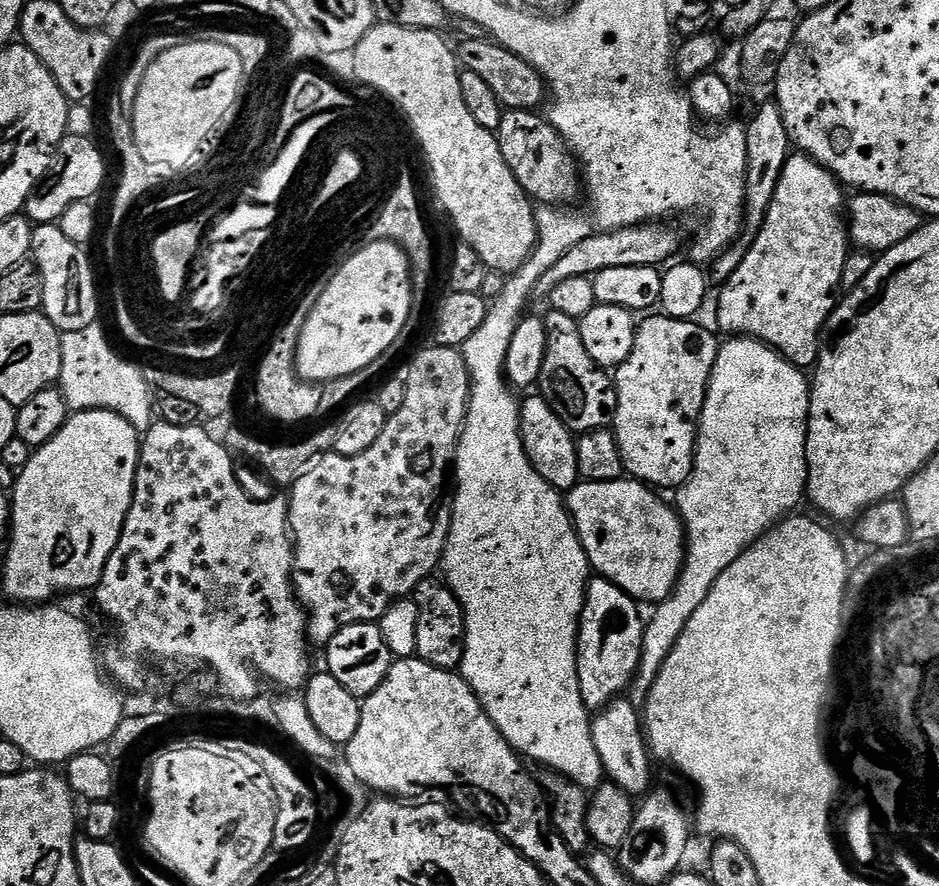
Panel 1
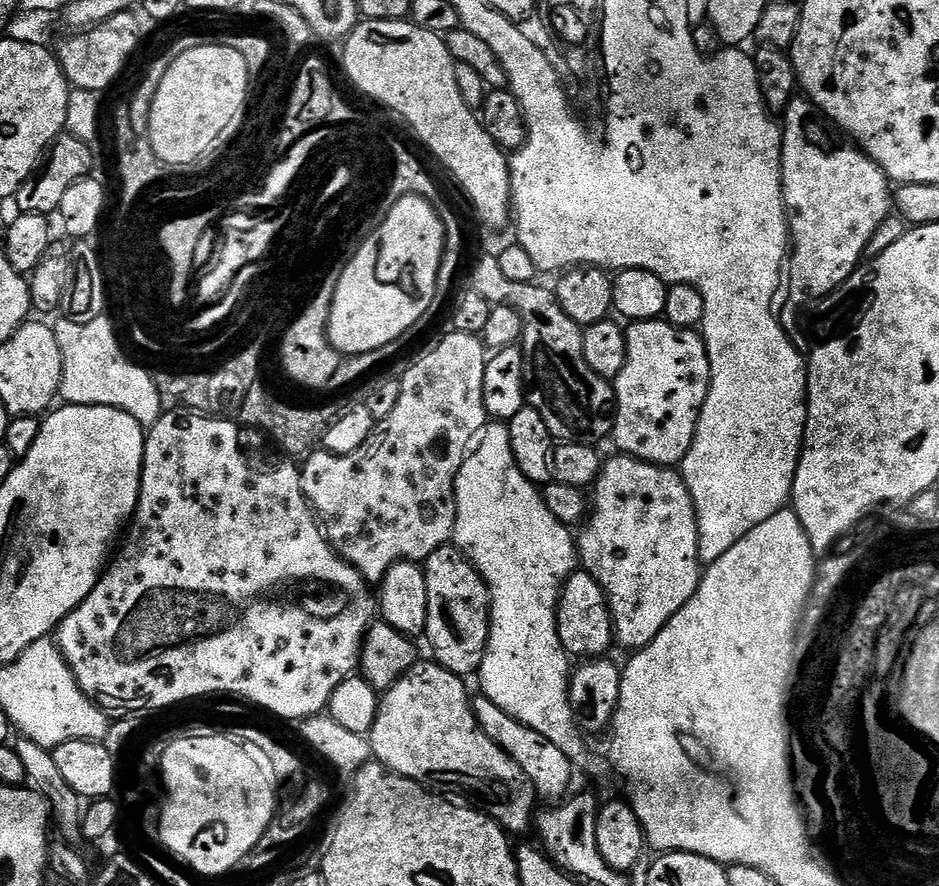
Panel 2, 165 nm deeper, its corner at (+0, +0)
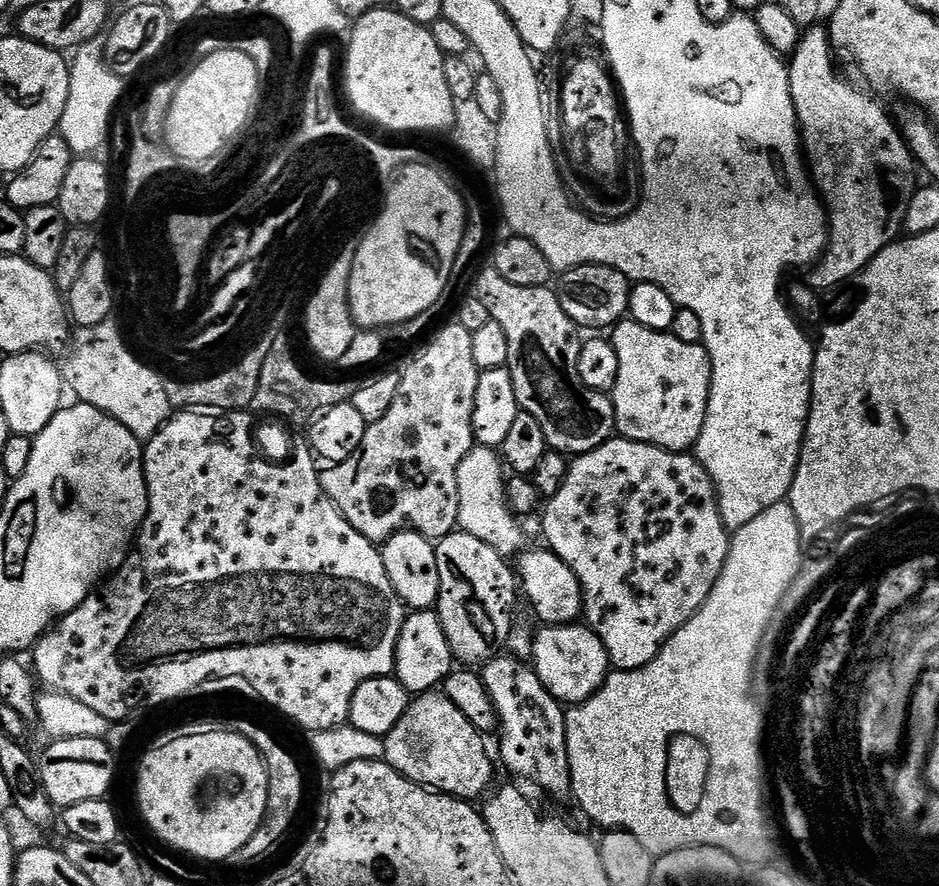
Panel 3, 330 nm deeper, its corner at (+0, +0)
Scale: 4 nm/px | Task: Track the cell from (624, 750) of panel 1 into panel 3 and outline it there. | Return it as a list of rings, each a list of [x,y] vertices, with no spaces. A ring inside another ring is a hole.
[[[583,623],[574,624],[546,624],[539,629],[537,636],[530,640],[530,663],[535,668],[542,686],[554,694],[554,698],[565,706],[575,706],[586,702],[594,693],[604,687],[604,680],[608,677],[610,665],[608,663],[608,651],[602,646],[602,638]]]

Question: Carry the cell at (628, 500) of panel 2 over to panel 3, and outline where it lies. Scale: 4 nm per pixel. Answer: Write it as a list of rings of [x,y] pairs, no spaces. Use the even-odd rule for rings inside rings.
[[[613,438],[592,452],[579,453],[569,463],[568,472],[558,486],[558,492],[551,496],[547,504],[548,509],[544,512],[544,536],[548,539],[545,540],[547,547],[551,548],[554,554],[558,554],[558,558],[562,558],[562,562],[566,562],[570,570],[574,570],[584,595],[583,619],[587,627],[596,632],[598,638],[602,638],[602,646],[606,646],[608,651],[609,665],[622,672],[646,666],[659,654],[662,645],[706,602],[710,590],[714,590],[722,574],[722,566],[728,557],[730,530],[722,522],[722,514],[716,501],[716,487],[713,486],[706,470],[696,461],[695,455],[671,452],[653,444]]]

